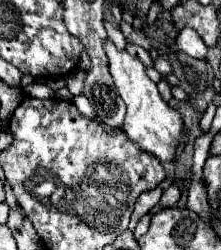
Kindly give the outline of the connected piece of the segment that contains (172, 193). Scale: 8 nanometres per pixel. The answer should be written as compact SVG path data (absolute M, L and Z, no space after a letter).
M170 186L168 190L164 190L164 194L162 194L162 198L160 198L160 206L162 206L162 208L172 208L172 206L178 204L178 200L180 200L180 190L178 190L178 186Z

